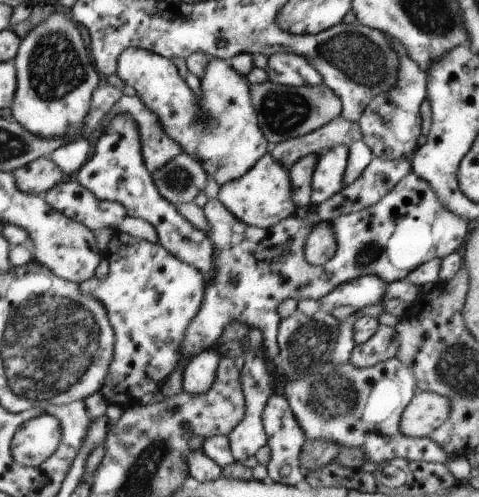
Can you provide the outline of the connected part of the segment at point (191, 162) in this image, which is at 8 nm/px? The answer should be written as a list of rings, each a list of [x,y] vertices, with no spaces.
[[[182,152],[173,162],[169,162],[167,166],[157,170],[152,174],[155,184],[159,188],[159,192],[174,205],[192,203],[199,192],[205,192],[207,184],[209,184],[209,173],[205,170],[196,158],[193,158],[187,152]]]

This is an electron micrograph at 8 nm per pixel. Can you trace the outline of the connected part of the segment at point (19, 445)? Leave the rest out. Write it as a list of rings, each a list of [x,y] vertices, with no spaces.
[[[43,414],[31,419],[20,428],[13,440],[14,459],[21,466],[41,466],[59,448],[62,438],[59,418]]]

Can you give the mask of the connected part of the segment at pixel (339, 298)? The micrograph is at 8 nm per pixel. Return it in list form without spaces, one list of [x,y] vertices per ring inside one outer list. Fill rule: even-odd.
[[[359,276],[353,278],[351,282],[341,284],[335,292],[321,300],[305,299],[298,301],[297,311],[308,315],[317,312],[335,312],[342,306],[353,306],[353,308],[363,308],[370,304],[382,302],[385,286],[377,276]]]

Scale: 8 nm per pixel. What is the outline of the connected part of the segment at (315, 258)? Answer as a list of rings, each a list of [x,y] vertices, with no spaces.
[[[321,220],[315,230],[309,234],[305,244],[305,258],[311,265],[323,266],[327,264],[337,252],[337,237],[330,222]]]

